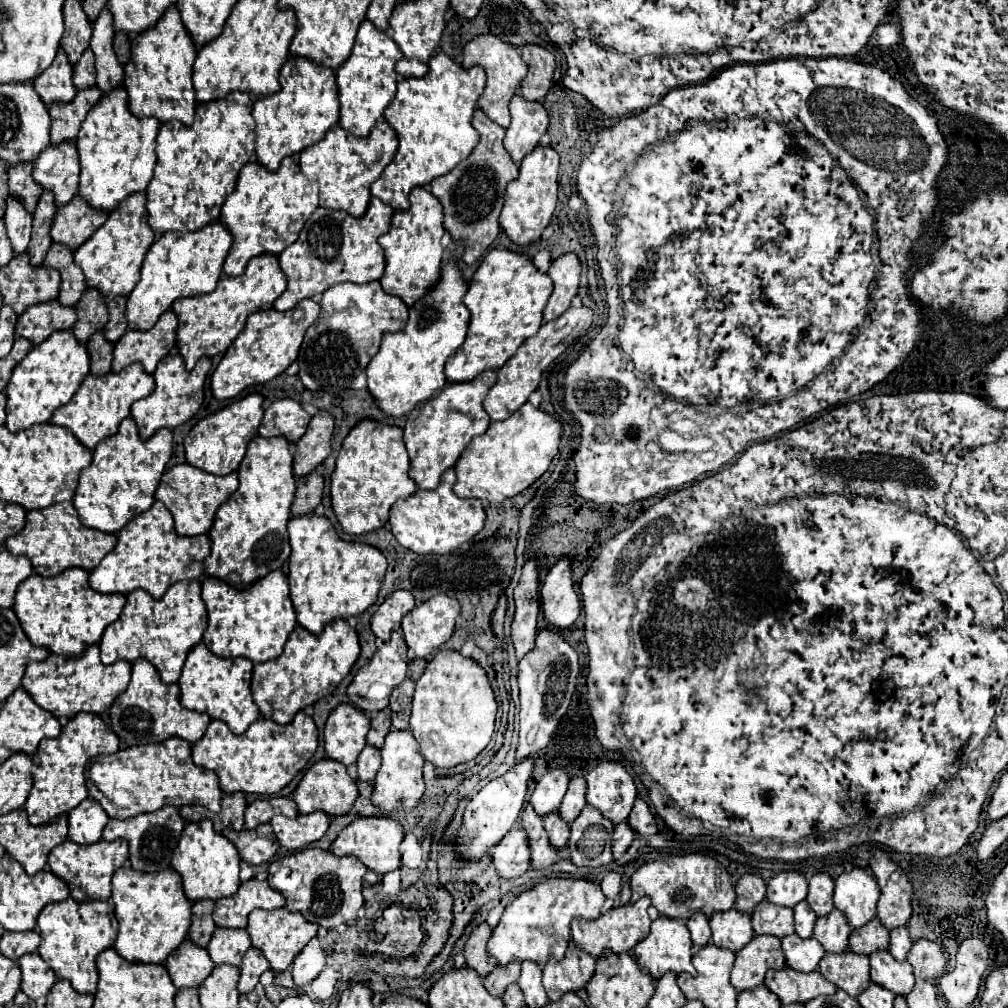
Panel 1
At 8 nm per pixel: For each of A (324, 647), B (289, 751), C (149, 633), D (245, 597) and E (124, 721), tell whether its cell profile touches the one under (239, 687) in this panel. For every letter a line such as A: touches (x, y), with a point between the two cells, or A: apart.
A: touches (251, 692)
B: touches (229, 727)
C: touches (185, 659)
D: touches (226, 657)
E: touches (190, 708)

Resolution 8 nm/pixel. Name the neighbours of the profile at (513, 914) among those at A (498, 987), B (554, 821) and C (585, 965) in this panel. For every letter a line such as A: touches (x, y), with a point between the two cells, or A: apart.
A: touches (509, 962)
B: apart
C: touches (558, 958)

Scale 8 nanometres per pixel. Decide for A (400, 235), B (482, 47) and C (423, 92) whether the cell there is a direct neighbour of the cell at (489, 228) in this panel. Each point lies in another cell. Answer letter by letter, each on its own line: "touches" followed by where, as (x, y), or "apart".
A: touches (440, 205)
B: touches (490, 118)
C: touches (471, 151)

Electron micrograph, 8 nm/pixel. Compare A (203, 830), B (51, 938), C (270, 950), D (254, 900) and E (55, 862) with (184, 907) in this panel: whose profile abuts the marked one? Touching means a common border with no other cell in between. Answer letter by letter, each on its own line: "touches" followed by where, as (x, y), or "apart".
A: touches (181, 884)
B: touches (116, 921)
C: apart
D: apart
E: touches (110, 881)

